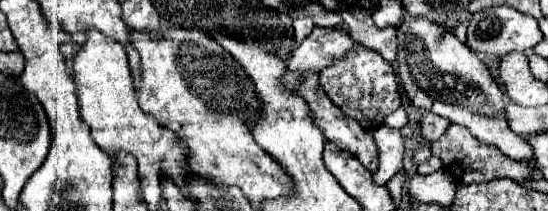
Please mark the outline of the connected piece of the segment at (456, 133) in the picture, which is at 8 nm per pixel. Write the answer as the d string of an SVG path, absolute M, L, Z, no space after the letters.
M450 123L446 133L438 141L432 143L432 153L444 161L444 167L450 169L450 173L454 173L454 177L460 183L466 183L466 185L484 183L484 181L490 181L496 177L510 177L516 181L526 181L532 175L532 169L526 161L514 161L514 159L506 157L500 149L496 149L492 145L482 145L476 137L472 137L468 133L466 127L460 127L456 123Z

